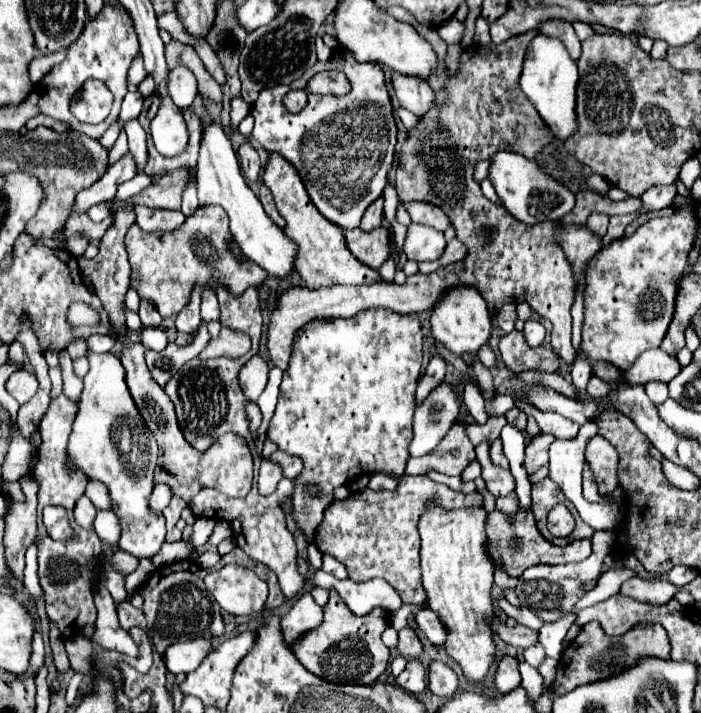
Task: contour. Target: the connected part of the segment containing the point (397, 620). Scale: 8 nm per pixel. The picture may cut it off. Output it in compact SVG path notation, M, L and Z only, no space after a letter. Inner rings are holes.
M403 604L398 611L391 614L390 624L397 631L400 631L407 626L407 616L410 615L411 612L417 612L417 610L421 610L421 606Z

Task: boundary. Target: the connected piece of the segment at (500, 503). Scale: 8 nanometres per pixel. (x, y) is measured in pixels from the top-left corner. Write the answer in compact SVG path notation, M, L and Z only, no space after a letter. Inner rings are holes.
M515 492L509 494L509 496L505 496L505 498L497 498L495 504L496 508L499 508L501 512L505 512L507 516L513 516L517 512L517 508L519 508L519 502L517 502Z

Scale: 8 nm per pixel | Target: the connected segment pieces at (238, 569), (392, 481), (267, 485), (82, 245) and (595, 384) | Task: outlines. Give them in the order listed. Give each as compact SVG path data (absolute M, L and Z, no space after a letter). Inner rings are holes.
M227 564L207 574L205 586L217 604L231 614L259 614L265 608L267 584L249 568Z
M373 474L371 482L369 482L369 488L371 490L395 490L397 484L399 484L397 478L389 478L389 476L383 476L383 474Z
M267 458L261 460L261 468L259 468L259 494L261 496L273 494L273 490L277 488L281 478L283 478L283 474L281 474L281 468L277 464L269 462Z
M74 236L67 240L66 246L67 249L73 254L75 257L80 257L86 250L89 245L89 240L82 236Z
M591 378L591 382L589 382L589 386L587 386L587 394L591 396L591 398L595 398L595 400L605 400L605 396L609 394L607 392L609 390L609 384L605 384L605 382L601 382L599 378Z

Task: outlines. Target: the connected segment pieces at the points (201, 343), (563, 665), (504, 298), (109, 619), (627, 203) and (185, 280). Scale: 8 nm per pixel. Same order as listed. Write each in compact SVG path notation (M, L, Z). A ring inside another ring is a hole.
M203 324L195 336L195 340L187 346L175 346L175 344L169 344L165 350L161 352L155 352L155 350L147 350L145 352L145 360L147 360L147 366L153 374L153 380L163 388L167 386L169 378L191 358L197 358L199 352L207 346L209 342L209 332L207 332L207 326Z
M587 622L581 628L579 636L563 650L553 682L553 692L557 696L563 696L581 684L597 682L613 674L619 674L627 666L635 664L635 660L641 656L659 656L665 660L669 658L669 638L661 624L637 624L623 636L607 636L599 622Z
M389 8L387 12L413 24L419 34L425 36L425 40L433 46L441 66L433 78L427 78L427 82L433 92L439 92L439 88L447 90L447 100L441 106L433 102L429 114L419 118L417 126L407 132L407 140L399 152L395 188L403 204L429 202L439 206L449 216L457 238L467 246L467 256L463 262L445 266L427 276L407 276L405 284L379 280L365 286L329 286L325 290L291 288L283 292L269 320L265 344L269 350L269 360L273 366L285 370L289 364L295 332L315 318L349 318L367 308L387 308L399 314L425 312L433 310L447 290L455 286L471 286L481 292L491 316L495 316L507 302L527 302L537 314L551 322L553 350L565 364L573 364L575 350L571 346L569 308L575 300L575 274L571 262L565 258L565 252L555 240L553 230L557 222L545 222L539 226L525 226L517 222L503 206L489 202L473 178L475 164L479 160L491 158L499 150L513 150L523 156L535 156L555 140L553 134L543 126L533 104L519 90L523 58L531 38L535 38L537 32L521 34L495 46L499 60L484 59L485 55L479 55L480 58L477 56L473 60L471 46L461 54L461 66L457 74L447 76L447 44L439 38L437 30L421 26L403 8Z
M103 584L97 586L95 606L97 606L97 622L91 642L99 648L115 648L127 656L137 656L137 646L131 640L129 632L119 626L113 598Z
M581 190L575 194L577 202L575 208L561 220L563 224L587 224L587 218L591 212L601 212L607 216L613 214L633 214L635 210L641 208L641 200L639 198L627 198L621 202L613 202L603 194L597 194L593 190Z
M221 206L197 208L197 212L189 216L175 232L143 232L133 224L129 232L125 234L125 248L127 248L129 264L131 264L131 288L135 288L141 298L153 302L163 318L175 316L177 312L183 310L185 302L189 302L189 294L193 286L211 288L211 290L217 290L219 286L223 286L233 296L241 296L247 288L259 288L267 280L265 270L245 256L237 258L229 248L229 240L231 240L229 218L225 210L221 210Z

